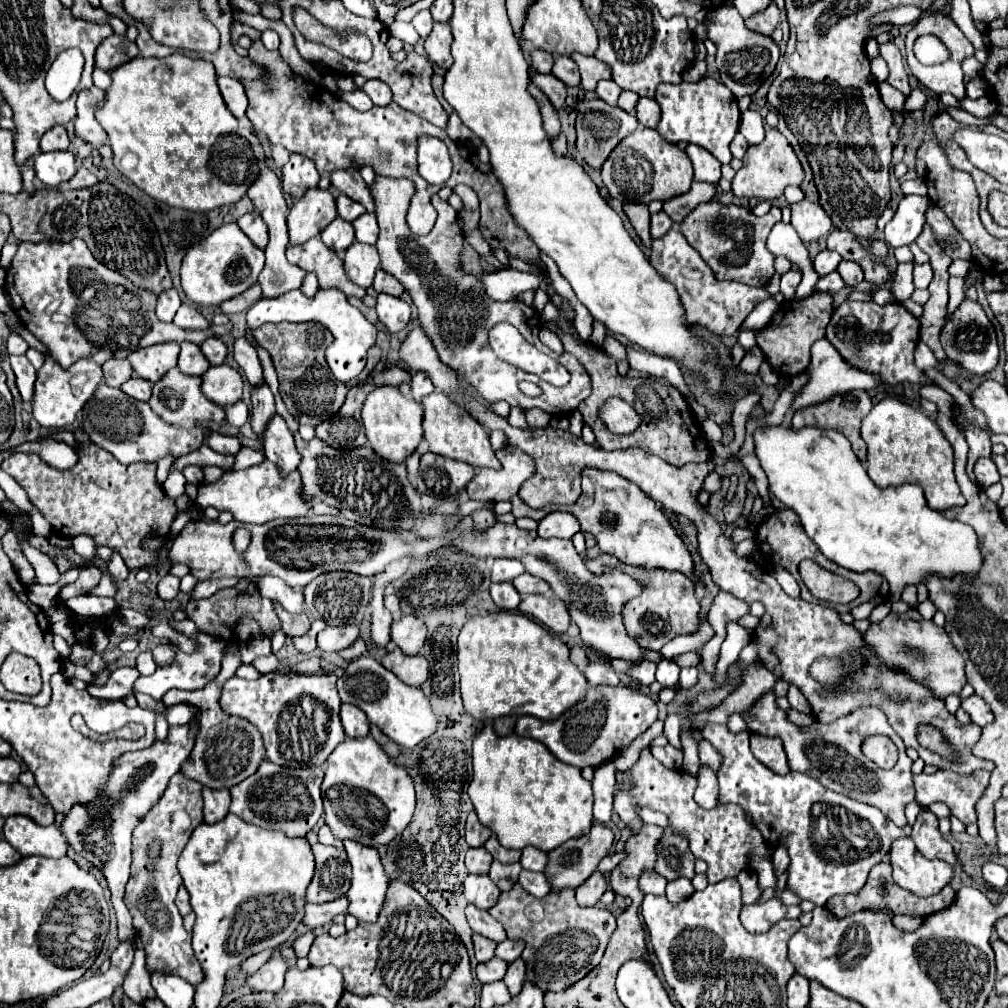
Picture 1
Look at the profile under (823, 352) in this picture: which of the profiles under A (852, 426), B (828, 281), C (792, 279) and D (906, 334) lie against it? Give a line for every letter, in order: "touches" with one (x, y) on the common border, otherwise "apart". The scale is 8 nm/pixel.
A: touches (834, 397)
B: apart
C: apart
D: touches (852, 363)

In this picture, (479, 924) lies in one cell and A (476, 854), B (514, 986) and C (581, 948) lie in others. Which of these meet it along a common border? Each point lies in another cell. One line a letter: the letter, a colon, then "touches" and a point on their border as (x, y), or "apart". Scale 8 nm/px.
A: apart
B: apart
C: touches (499, 922)

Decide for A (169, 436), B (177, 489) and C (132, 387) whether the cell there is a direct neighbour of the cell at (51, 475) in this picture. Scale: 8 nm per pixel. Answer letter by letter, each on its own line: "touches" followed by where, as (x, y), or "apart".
A: touches (112, 453)
B: touches (165, 493)
C: apart

